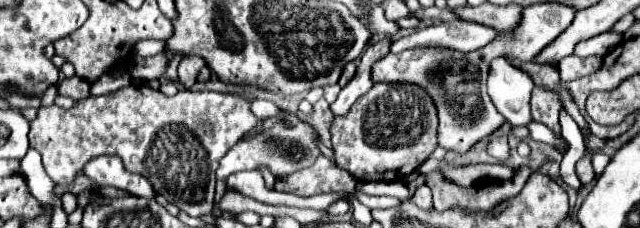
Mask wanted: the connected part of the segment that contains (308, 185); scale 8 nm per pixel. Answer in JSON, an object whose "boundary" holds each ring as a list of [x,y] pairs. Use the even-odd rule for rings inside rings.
{"boundary":[[[318,157],[318,161],[294,173],[290,177],[276,177],[276,191],[294,195],[316,195],[316,193],[352,193],[356,189],[356,179],[332,165],[328,157]]]}

